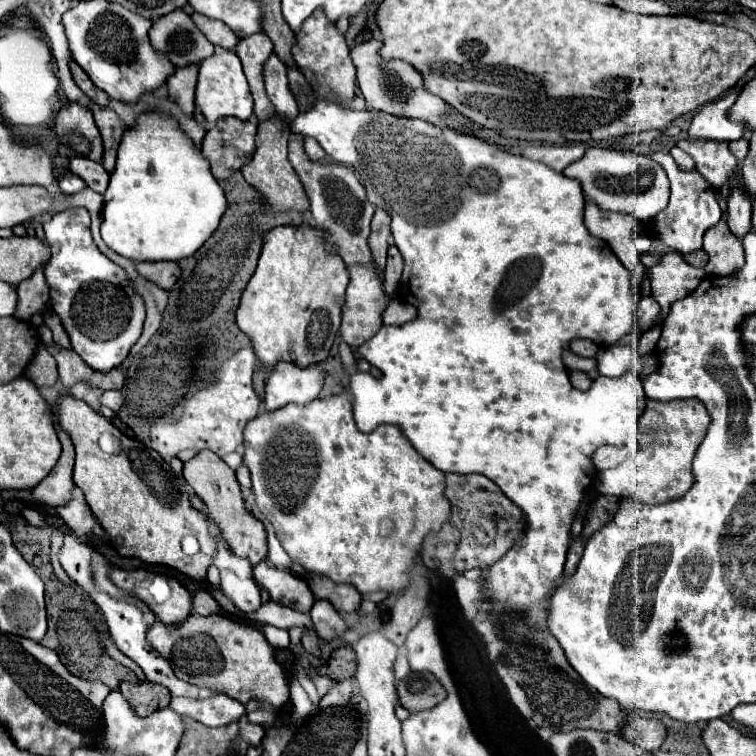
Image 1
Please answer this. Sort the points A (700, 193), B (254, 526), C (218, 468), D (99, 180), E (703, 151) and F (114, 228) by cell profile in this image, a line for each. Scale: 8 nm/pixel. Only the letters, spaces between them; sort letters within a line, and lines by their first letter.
A
B C
D
E
F

